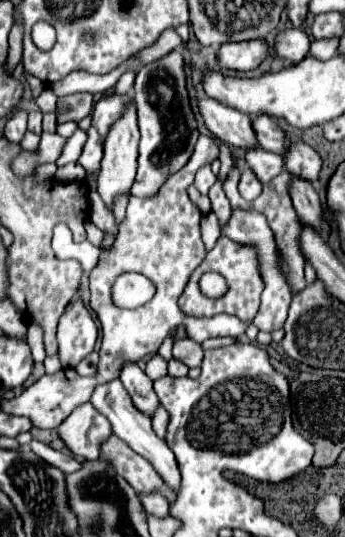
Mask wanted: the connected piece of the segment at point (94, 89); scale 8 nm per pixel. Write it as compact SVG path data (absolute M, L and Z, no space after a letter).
M131 56L125 64L121 64L119 68L115 68L113 72L109 72L109 74L103 74L103 76L97 76L97 74L89 74L89 72L81 72L81 70L77 70L77 72L71 72L69 76L65 76L63 80L59 80L59 82L53 82L53 84L49 84L49 88L57 94L57 96L67 96L67 94L75 94L75 92L91 92L91 94L105 94L107 90L111 90L115 84L117 84L117 80L119 80L119 76L123 74L123 72L127 72L127 70L137 70L139 68L139 64L135 62L135 58Z

